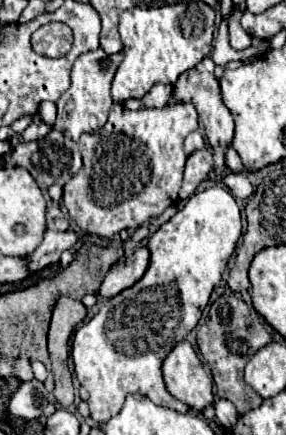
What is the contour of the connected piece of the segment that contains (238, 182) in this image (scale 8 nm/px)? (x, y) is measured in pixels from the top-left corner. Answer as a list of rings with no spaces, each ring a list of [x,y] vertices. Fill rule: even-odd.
[[[230,173],[230,175],[224,177],[224,183],[228,185],[228,189],[230,189],[238,199],[248,199],[248,197],[254,193],[252,183],[250,183],[250,179],[248,179],[246,175],[234,175],[234,173]]]

